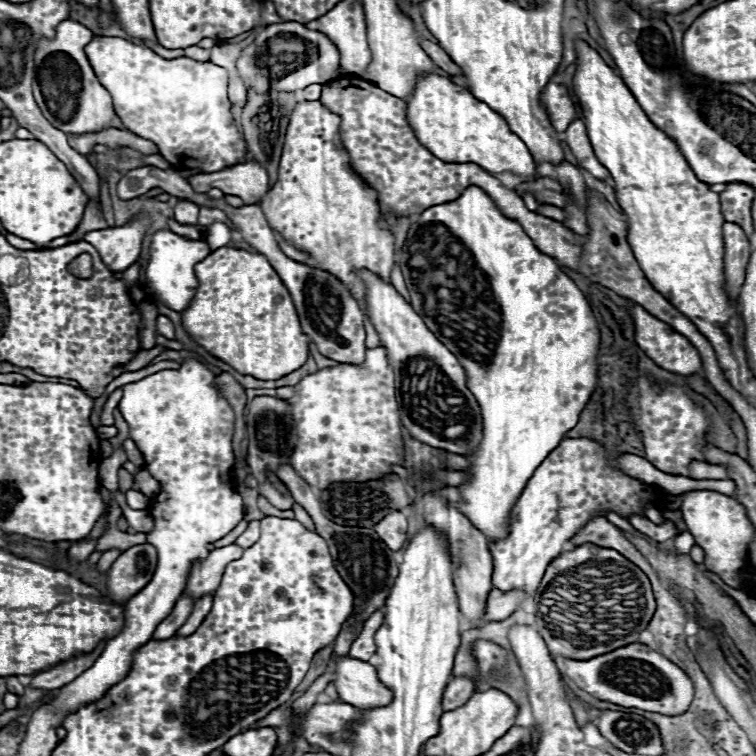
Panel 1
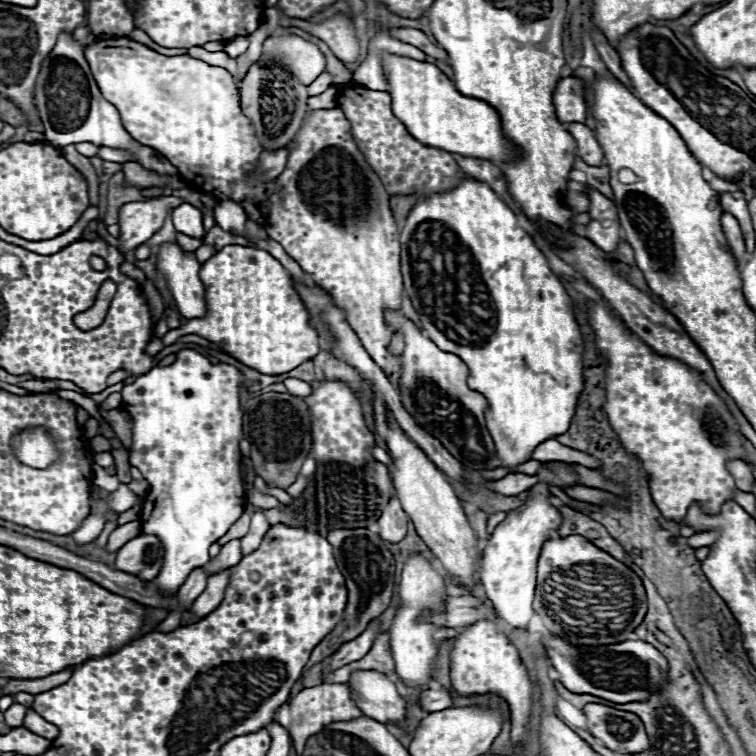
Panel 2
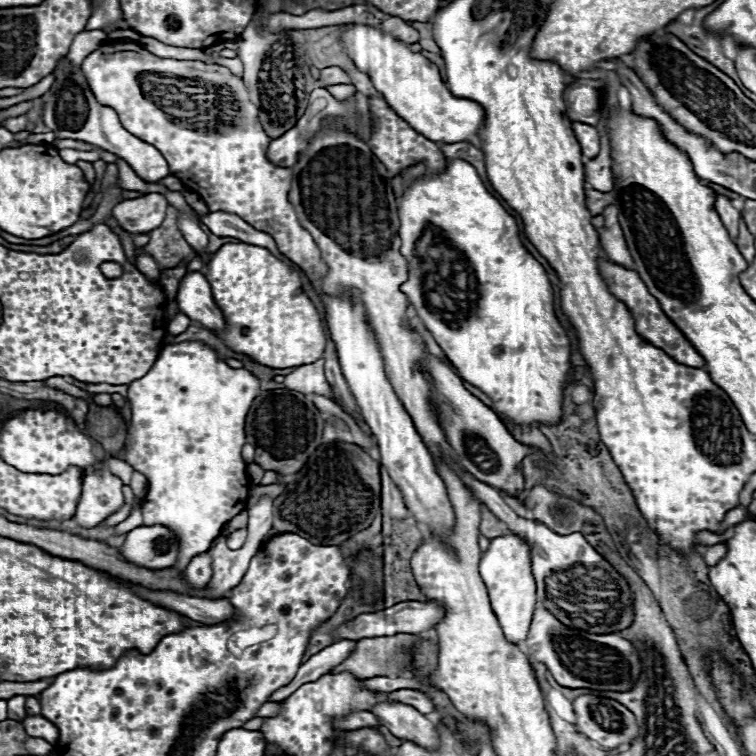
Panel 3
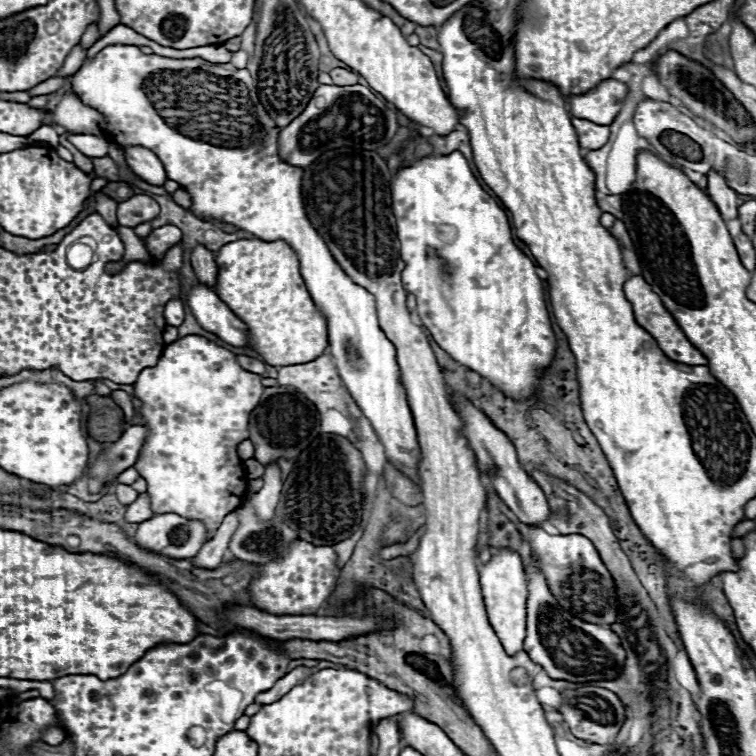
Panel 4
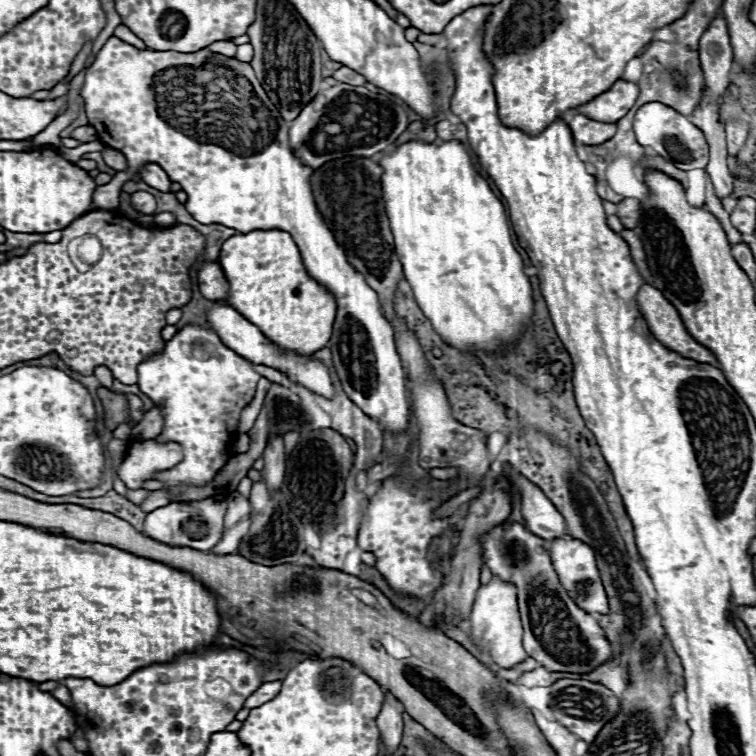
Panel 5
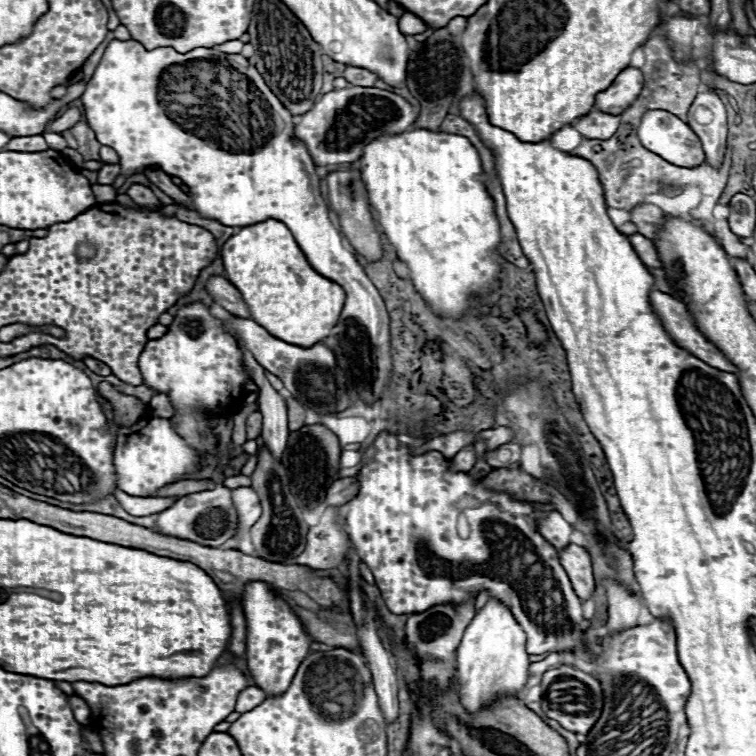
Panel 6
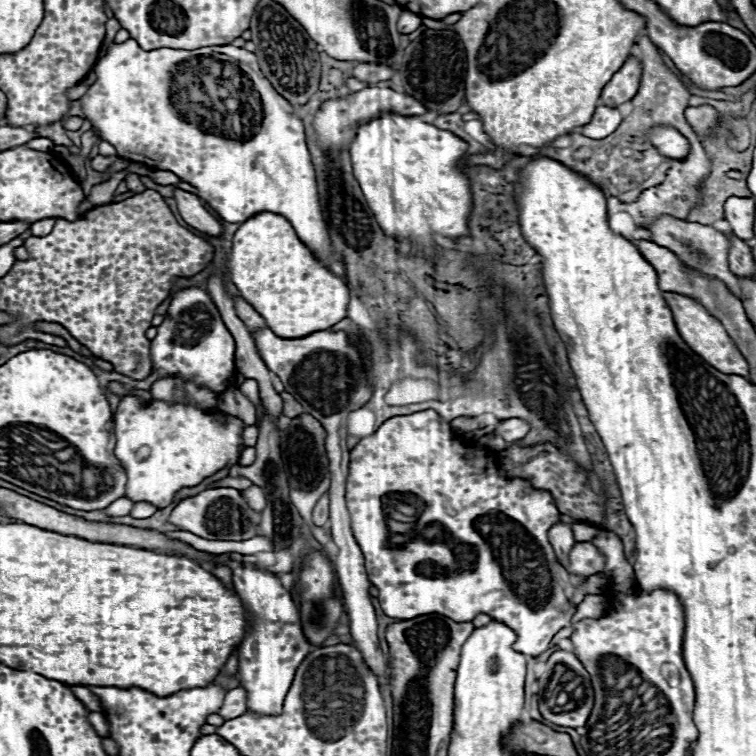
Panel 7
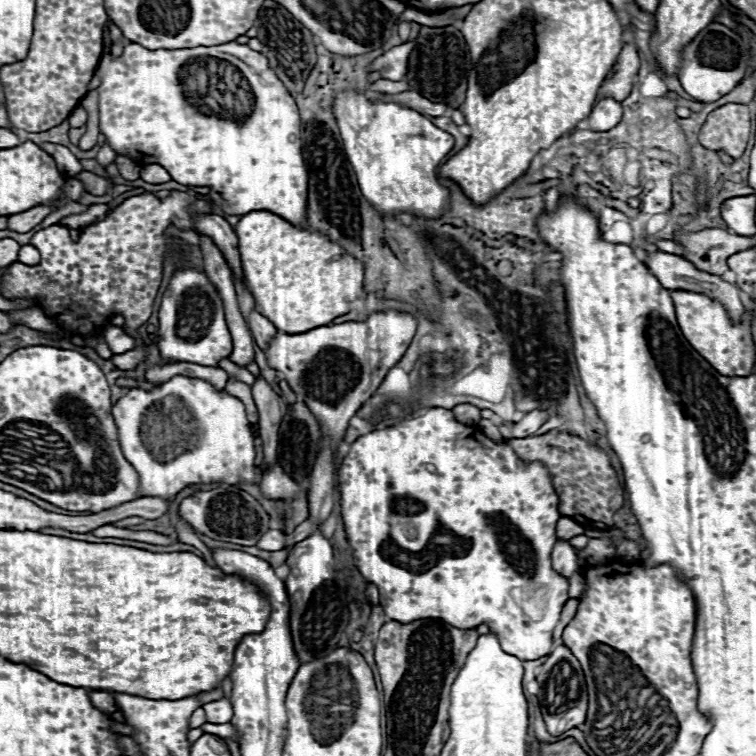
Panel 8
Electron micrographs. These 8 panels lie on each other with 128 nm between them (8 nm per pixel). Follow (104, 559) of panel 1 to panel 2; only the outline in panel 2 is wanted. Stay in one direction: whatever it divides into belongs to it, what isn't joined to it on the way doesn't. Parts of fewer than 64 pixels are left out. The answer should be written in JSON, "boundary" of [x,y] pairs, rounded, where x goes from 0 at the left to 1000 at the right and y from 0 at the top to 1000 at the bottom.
{"boundary":[[[183,688],[156,696],[156,698],[146,706],[143,720],[140,720],[140,728],[143,728],[143,730],[156,728],[159,722],[164,722],[164,717],[169,717],[169,712],[177,712],[180,706],[185,706],[185,690],[183,690]]]}

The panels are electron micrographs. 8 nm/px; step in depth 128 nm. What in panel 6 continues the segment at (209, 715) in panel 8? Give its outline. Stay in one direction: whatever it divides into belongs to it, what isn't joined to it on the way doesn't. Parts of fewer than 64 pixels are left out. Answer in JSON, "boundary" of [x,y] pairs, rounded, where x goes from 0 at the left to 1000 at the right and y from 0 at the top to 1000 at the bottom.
{"boundary":[[[328,907],[328,910],[323,910],[323,913],[315,918],[315,926],[312,926],[312,937],[310,937],[310,939],[317,942],[317,944],[323,944],[323,942],[339,937],[344,929],[349,929],[349,923],[352,923],[352,918],[349,918],[344,910]]]}

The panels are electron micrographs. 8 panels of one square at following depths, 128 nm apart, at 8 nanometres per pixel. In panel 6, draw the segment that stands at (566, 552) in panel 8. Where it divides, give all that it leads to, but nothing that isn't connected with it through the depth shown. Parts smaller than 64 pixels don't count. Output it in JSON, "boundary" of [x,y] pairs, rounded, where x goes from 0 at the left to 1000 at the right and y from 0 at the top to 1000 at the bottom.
{"boundary":[[[728,675],[725,683],[714,688],[714,704],[735,728],[746,728],[746,722],[754,720],[754,706],[759,698],[735,675]]]}

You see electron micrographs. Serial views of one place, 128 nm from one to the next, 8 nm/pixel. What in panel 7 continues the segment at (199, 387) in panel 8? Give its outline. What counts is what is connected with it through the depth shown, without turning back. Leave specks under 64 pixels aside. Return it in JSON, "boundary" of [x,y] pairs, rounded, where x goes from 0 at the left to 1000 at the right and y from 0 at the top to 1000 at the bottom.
{"boundary":[[[164,524],[153,540],[151,561],[156,579],[153,606],[164,614],[169,627],[167,659],[220,672],[241,646],[254,646],[294,619],[315,614],[325,593],[320,582],[325,561],[307,548],[291,548],[299,558],[286,556],[283,542],[272,545],[251,532],[190,532],[183,524]]]}

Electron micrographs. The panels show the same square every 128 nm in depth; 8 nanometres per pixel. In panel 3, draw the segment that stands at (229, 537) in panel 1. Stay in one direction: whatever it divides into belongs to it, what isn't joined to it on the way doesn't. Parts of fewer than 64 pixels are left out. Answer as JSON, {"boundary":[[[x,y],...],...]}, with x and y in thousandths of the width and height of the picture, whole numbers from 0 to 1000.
{"boundary":[[[317,677],[312,685],[307,685],[307,690],[302,690],[302,696],[296,696],[294,709],[302,709],[302,706],[307,706],[310,701],[323,698],[323,696],[325,696],[325,690],[328,690],[328,680],[325,680],[325,677]]]}

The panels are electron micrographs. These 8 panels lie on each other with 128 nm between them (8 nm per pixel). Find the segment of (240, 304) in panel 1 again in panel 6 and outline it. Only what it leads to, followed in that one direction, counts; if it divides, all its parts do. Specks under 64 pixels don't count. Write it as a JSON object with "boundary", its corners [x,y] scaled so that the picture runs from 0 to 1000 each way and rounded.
{"boundary":[[[349,291],[317,302],[294,325],[294,344],[302,370],[317,384],[336,426],[349,431],[362,447],[392,458],[413,458],[431,444],[450,421],[455,384],[421,362],[392,323],[386,307],[368,291]]]}

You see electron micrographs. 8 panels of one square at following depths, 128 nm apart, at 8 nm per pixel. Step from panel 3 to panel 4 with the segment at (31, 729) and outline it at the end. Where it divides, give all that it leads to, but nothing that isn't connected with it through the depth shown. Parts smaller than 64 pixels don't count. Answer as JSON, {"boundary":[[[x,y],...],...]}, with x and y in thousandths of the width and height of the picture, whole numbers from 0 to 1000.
{"boundary":[[[63,963],[63,966],[58,966],[56,968],[56,976],[58,976],[58,981],[61,984],[66,984],[66,987],[79,987],[82,984],[82,979],[85,979],[85,966],[82,963]]]}

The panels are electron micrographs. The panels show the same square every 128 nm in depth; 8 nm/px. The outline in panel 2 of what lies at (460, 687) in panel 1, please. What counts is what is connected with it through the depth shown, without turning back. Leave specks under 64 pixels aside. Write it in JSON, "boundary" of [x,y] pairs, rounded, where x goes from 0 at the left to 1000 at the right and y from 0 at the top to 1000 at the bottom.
{"boundary":[[[585,910],[585,913],[561,913],[561,915],[556,915],[556,923],[550,929],[563,942],[590,939],[593,934],[598,934],[598,918],[595,918],[593,910]]]}

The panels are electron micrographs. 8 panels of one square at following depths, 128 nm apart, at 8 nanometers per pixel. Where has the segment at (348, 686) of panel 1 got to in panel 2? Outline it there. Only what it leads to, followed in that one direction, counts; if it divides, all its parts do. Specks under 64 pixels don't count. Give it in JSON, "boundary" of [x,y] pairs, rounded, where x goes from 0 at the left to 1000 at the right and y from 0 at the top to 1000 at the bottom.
{"boundary":[[[481,886],[468,889],[460,905],[468,913],[471,931],[487,950],[497,950],[497,955],[505,958],[532,958],[537,952],[540,931],[532,926],[532,921],[524,915],[524,905],[519,897]]]}

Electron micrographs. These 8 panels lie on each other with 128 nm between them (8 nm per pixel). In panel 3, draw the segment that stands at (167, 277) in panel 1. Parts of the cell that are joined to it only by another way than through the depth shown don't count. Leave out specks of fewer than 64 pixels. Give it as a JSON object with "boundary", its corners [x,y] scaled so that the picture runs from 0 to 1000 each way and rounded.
{"boundary":[[[265,360],[243,365],[235,384],[235,405],[241,415],[246,415],[251,423],[265,426],[280,439],[291,439],[296,431],[302,431],[296,426],[296,415],[291,415],[291,407],[280,394],[275,370]]]}

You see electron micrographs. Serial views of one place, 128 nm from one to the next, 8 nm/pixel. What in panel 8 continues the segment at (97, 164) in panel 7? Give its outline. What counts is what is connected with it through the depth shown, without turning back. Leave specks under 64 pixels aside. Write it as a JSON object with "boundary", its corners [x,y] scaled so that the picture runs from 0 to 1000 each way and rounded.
{"boundary":[[[138,188],[138,193],[132,196],[132,201],[130,201],[130,206],[127,206],[130,217],[140,222],[143,217],[148,217],[148,214],[151,214],[151,209],[153,209],[153,201],[146,196],[146,190],[143,190],[143,188]]]}

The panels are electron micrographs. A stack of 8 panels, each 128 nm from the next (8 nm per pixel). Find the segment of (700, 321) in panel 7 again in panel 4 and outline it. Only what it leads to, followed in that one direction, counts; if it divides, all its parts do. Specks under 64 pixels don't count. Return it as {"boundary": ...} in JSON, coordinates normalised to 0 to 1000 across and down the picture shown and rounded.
{"boundary":[[[836,365],[836,368],[825,376],[825,389],[828,389],[828,394],[836,399],[836,405],[839,405],[841,426],[868,447],[870,458],[878,463],[878,468],[881,468],[884,474],[889,474],[889,476],[894,476],[894,479],[915,481],[915,484],[926,484],[926,481],[934,481],[934,479],[937,479],[934,471],[931,471],[923,460],[918,460],[918,458],[913,455],[913,450],[905,444],[905,439],[899,437],[899,431],[894,429],[894,423],[889,421],[889,415],[878,407],[878,402],[873,399],[873,394],[862,386],[862,381],[854,376],[854,370],[852,370],[849,365]]]}

